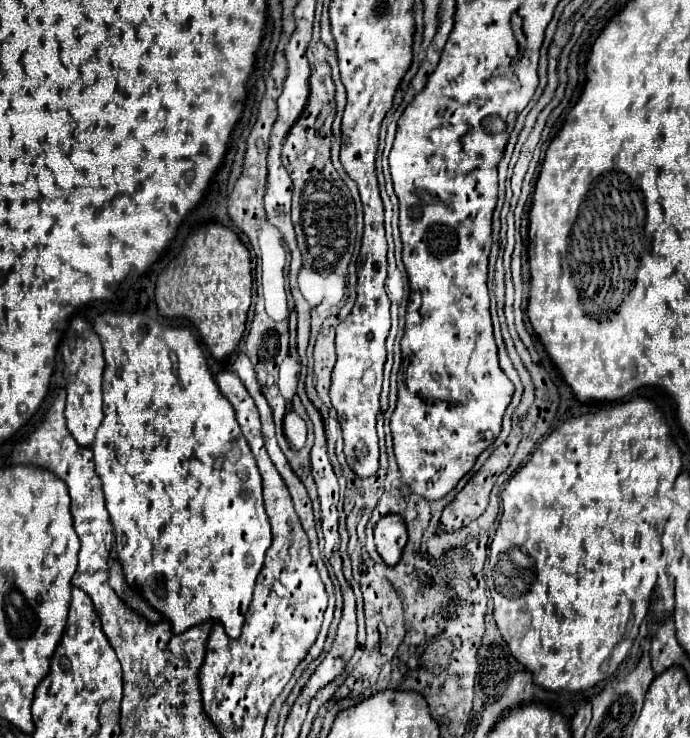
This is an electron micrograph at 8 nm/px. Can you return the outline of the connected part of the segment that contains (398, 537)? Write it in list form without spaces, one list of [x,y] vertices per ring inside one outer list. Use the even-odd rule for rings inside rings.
[[[394,512],[386,514],[374,526],[374,538],[376,538],[376,548],[378,548],[380,556],[384,558],[384,562],[390,566],[398,564],[398,560],[402,556],[402,548],[408,538],[404,518]]]

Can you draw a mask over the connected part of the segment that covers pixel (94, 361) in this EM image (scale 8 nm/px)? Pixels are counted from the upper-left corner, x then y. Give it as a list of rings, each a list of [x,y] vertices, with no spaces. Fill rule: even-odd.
[[[76,316],[72,318],[66,338],[60,344],[62,358],[66,362],[64,378],[66,378],[66,426],[70,434],[76,438],[80,446],[92,446],[96,428],[102,422],[102,370],[104,370],[104,356],[98,336],[94,334],[92,326]]]

